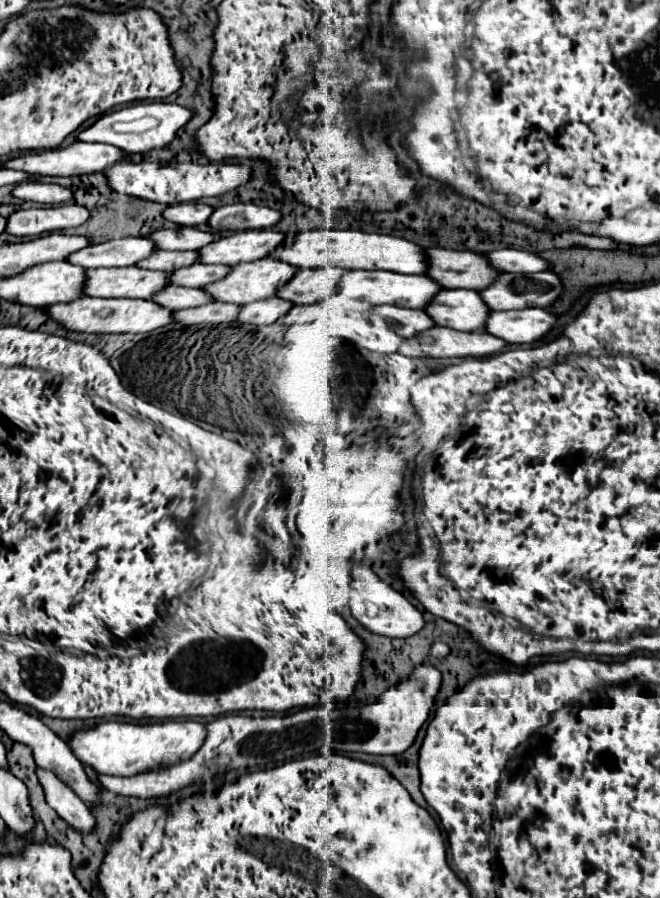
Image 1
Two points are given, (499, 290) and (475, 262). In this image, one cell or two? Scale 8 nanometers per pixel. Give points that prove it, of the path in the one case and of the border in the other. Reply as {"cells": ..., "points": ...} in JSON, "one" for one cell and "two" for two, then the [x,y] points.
{"cells":"two","points":[[479,291],[487,289],[487,286],[490,286],[491,282],[493,282],[495,278],[498,278],[501,275],[501,273]]}

